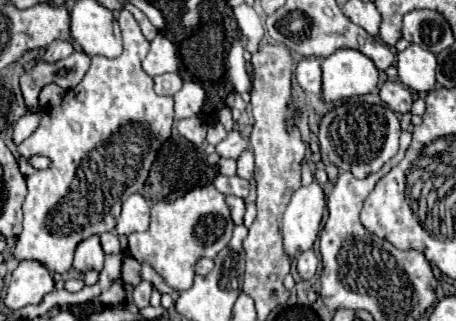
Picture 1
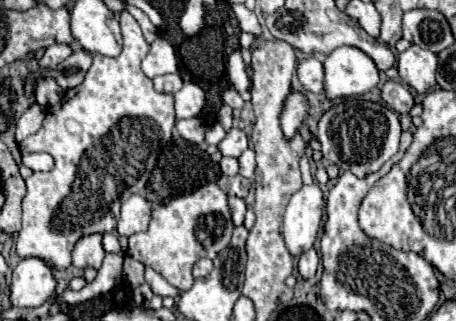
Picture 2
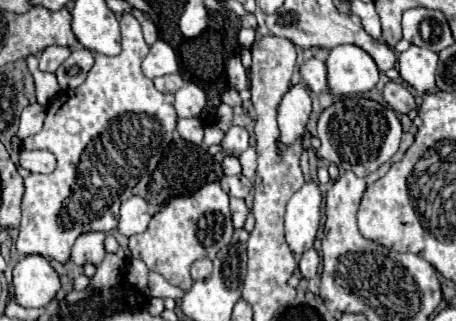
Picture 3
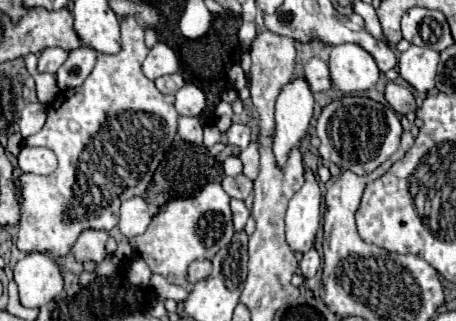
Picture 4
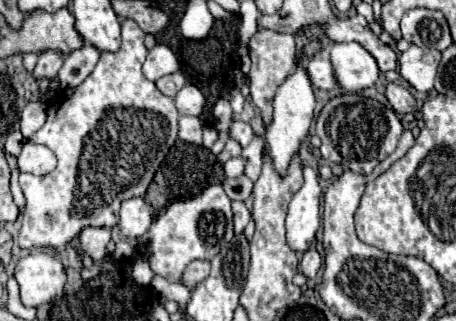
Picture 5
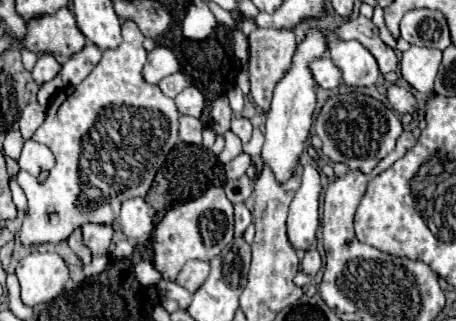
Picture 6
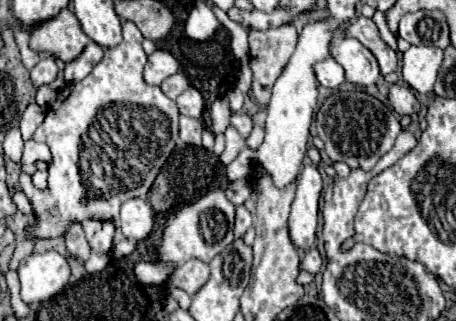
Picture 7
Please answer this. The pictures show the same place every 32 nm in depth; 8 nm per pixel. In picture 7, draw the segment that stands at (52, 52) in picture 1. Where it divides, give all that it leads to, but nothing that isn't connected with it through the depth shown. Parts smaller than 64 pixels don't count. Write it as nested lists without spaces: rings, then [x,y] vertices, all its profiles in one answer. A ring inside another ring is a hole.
[[[50,56],[42,58],[42,60],[30,70],[30,80],[32,80],[34,88],[40,88],[40,86],[44,86],[44,84],[54,82],[56,76],[58,76],[58,66],[56,66],[54,58],[50,58]]]

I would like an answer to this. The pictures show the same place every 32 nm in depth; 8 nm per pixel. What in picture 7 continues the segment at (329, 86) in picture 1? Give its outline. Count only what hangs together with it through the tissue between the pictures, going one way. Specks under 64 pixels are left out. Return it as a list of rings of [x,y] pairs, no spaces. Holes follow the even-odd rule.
[[[336,30],[332,38],[330,54],[346,70],[348,82],[358,84],[358,86],[376,84],[380,76],[376,58],[358,40],[352,40],[350,36],[344,36],[342,30]]]

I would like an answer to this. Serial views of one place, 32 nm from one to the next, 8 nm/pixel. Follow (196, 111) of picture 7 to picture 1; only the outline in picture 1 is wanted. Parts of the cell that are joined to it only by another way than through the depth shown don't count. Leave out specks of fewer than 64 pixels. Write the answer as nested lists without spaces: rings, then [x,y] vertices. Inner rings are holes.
[[[184,82],[182,90],[174,94],[174,120],[192,118],[202,110],[204,104],[204,90],[196,82]]]

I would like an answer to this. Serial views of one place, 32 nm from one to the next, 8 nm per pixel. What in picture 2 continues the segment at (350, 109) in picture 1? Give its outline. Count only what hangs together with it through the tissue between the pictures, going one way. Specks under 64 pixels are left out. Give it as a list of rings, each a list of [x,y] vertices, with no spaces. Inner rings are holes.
[[[346,98],[336,102],[326,110],[318,122],[316,138],[322,144],[322,158],[336,164],[340,170],[350,170],[358,178],[376,172],[384,162],[388,162],[398,152],[400,142],[400,120],[390,108],[368,102],[362,98]]]

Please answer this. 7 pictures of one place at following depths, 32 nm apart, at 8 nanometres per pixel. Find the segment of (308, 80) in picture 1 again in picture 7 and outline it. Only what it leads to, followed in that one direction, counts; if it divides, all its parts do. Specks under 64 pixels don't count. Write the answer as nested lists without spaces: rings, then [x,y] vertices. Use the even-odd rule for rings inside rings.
[[[326,58],[318,64],[314,64],[314,70],[316,70],[316,78],[322,86],[326,88],[338,88],[344,80],[344,68],[340,68],[340,64],[336,64],[336,60],[332,58]]]

